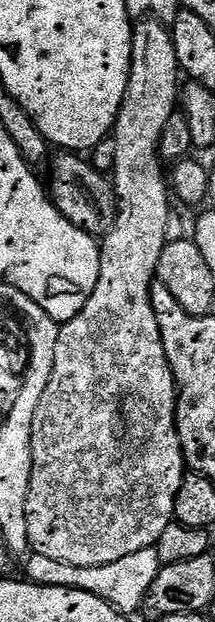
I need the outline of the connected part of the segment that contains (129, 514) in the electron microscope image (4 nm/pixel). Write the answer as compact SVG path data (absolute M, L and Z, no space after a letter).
M141 18L133 25L133 41L131 42L131 70L129 71L129 81L127 82L127 90L125 97L121 103L121 109L117 115L117 123L115 131L112 133L111 139L115 142L115 146L119 146L119 151L115 153L115 166L112 170L113 191L117 193L117 221L113 224L113 229L100 241L101 250L101 269L99 270L99 282L95 286L95 290L91 294L91 298L87 302L87 306L83 306L83 310L75 318L64 321L60 325L61 333L59 334L59 342L55 346L55 370L51 370L51 382L47 382L47 390L43 390L43 398L39 402L39 410L35 410L35 422L31 426L31 464L29 466L29 489L27 490L27 534L24 539L30 544L32 551L44 557L53 558L55 562L69 563L71 566L87 567L87 566L107 566L107 562L119 562L119 558L127 558L127 554L135 554L139 550L147 550L148 548L156 548L159 538L163 534L163 530L167 530L167 526L174 523L175 517L175 498L179 492L179 486L183 482L183 478L187 475L187 465L185 463L185 455L181 449L179 442L179 434L177 433L177 380L173 377L173 371L169 365L169 359L165 357L165 347L163 346L163 338L161 337L161 327L157 321L157 315L153 309L153 294L155 291L155 281L157 280L157 267L159 266L159 254L163 254L167 243L167 235L165 231L169 228L169 200L171 201L171 184L167 179L167 172L163 167L161 158L161 139L163 138L163 126L167 126L167 118L171 118L171 114L178 111L179 108L179 83L177 84L177 76L181 72L179 62L175 58L175 42L171 38L169 28L162 24L161 21L152 18Z

